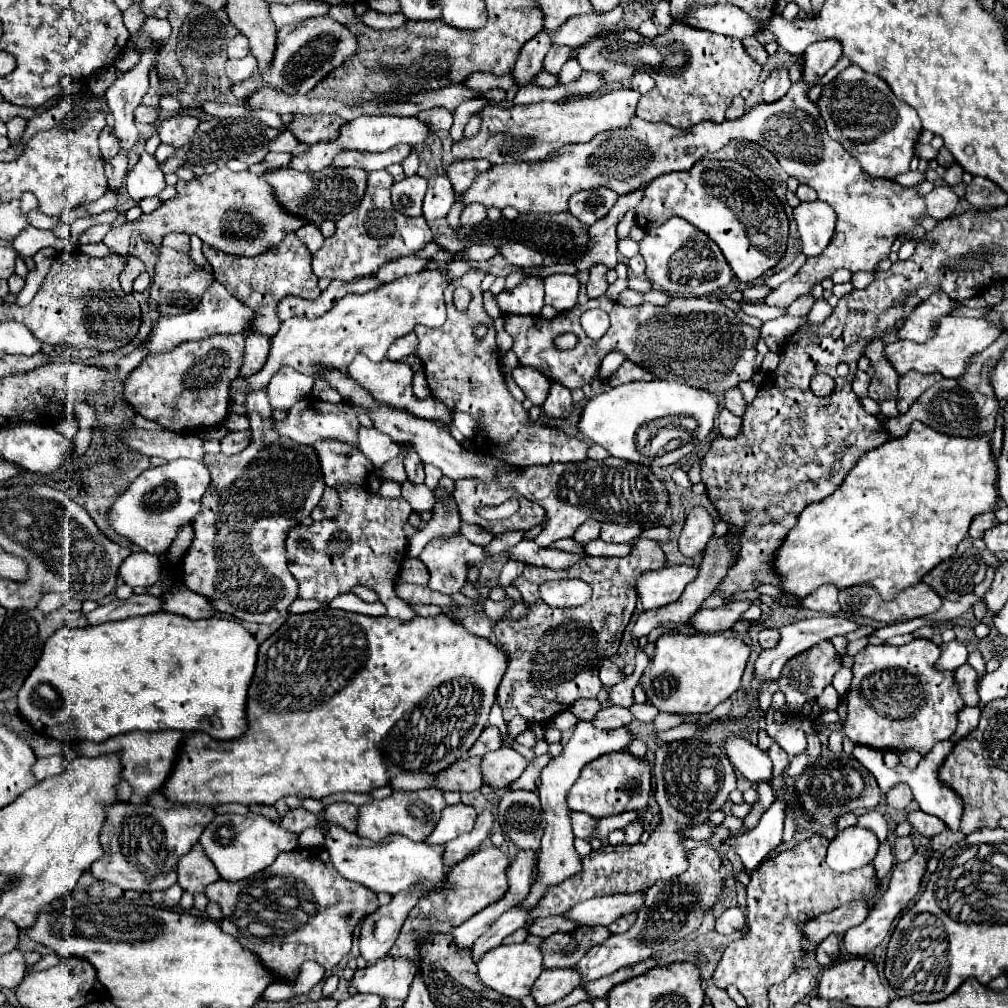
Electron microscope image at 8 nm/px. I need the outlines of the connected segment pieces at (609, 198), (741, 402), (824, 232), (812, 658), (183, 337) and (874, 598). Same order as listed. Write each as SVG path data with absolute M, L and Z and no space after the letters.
M607 187L579 191L569 199L569 211L585 225L593 225L603 219L617 201L617 193Z
M735 387L735 389L731 389L731 391L727 391L725 393L725 399L723 399L723 407L725 409L731 409L735 415L745 415L745 411L747 411L747 403L745 403L745 397L743 397L743 393Z
M825 201L799 203L793 209L793 217L799 225L803 253L807 257L819 255L833 237L835 227L835 211Z
M817 643L809 651L791 659L781 673L779 685L793 709L799 709L807 699L821 695L831 685L833 675L841 667L841 657L833 643Z
M215 281L205 291L197 309L193 309L191 313L185 313L185 315L177 315L177 317L161 317L159 323L155 325L155 331L147 337L145 345L147 345L149 353L157 353L157 351L169 351L169 349L177 347L177 343L203 339L203 337L217 335L217 333L247 333L255 319L253 315L255 315L255 311L251 307L237 301L219 281Z
M863 583L863 585L855 585L855 587L843 589L838 595L838 600L841 603L843 613L847 613L851 617L869 617L869 619L879 621L879 623L885 623L885 625L909 621L909 619L915 619L915 617L925 617L925 615L935 613L941 607L941 597L927 583L919 583L917 587L905 589L905 593L901 593L893 601L883 601L881 595L873 587L869 587L869 585Z

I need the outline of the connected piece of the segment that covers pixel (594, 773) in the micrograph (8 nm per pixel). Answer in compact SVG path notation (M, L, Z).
M627 751L609 753L587 763L567 795L571 811L589 811L589 815L609 817L623 811L643 811L651 795L651 771L645 759L637 759Z

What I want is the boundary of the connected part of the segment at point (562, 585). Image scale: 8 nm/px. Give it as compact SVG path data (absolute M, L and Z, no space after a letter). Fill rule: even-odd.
M561 579L561 581L549 581L541 585L541 597L551 605L559 609L577 607L587 603L591 595L591 587L581 579Z

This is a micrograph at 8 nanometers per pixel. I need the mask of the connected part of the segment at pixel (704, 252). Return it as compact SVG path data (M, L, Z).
M673 217L661 227L647 231L641 239L641 255L645 257L645 273L653 287L673 297L705 297L731 281L731 269L719 247L681 217Z

